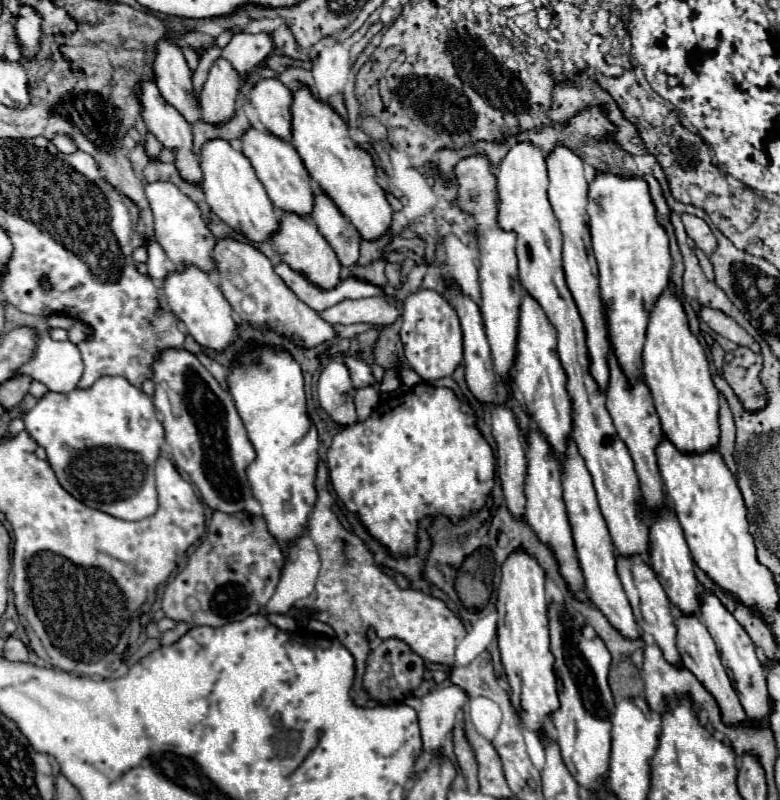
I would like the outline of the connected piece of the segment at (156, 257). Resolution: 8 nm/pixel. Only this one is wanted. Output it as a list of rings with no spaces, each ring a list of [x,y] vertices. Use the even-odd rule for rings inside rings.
[[[148,242],[146,248],[148,248],[148,262],[146,262],[146,266],[148,266],[148,274],[150,274],[154,280],[162,282],[162,280],[168,276],[166,254],[164,254],[164,250],[160,248],[158,242]]]

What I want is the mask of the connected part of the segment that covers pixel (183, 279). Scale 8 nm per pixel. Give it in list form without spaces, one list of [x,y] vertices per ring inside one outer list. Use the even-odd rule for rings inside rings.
[[[188,266],[178,274],[170,274],[162,282],[162,290],[164,290],[164,300],[168,310],[172,310],[172,314],[186,324],[188,334],[194,336],[194,340],[202,348],[208,348],[220,354],[240,338],[240,330],[238,330],[238,324],[234,322],[228,300],[220,292],[220,288],[210,280],[210,276],[200,268]]]

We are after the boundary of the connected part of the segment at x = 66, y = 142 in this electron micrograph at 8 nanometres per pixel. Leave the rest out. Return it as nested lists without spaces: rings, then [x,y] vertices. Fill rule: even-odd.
[[[64,134],[54,136],[54,138],[52,138],[52,144],[54,144],[62,154],[72,154],[72,152],[78,150],[76,144],[74,144],[74,140],[72,140],[70,136],[64,136]]]

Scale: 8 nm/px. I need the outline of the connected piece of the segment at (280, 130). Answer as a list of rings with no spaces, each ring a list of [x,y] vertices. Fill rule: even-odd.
[[[278,78],[260,80],[250,90],[250,104],[268,132],[288,140],[292,134],[292,92]]]

